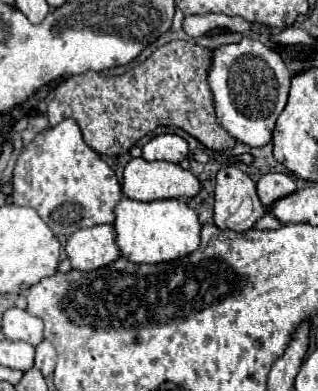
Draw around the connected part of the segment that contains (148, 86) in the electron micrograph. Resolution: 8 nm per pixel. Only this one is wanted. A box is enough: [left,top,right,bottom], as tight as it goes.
[49,41,237,157]

